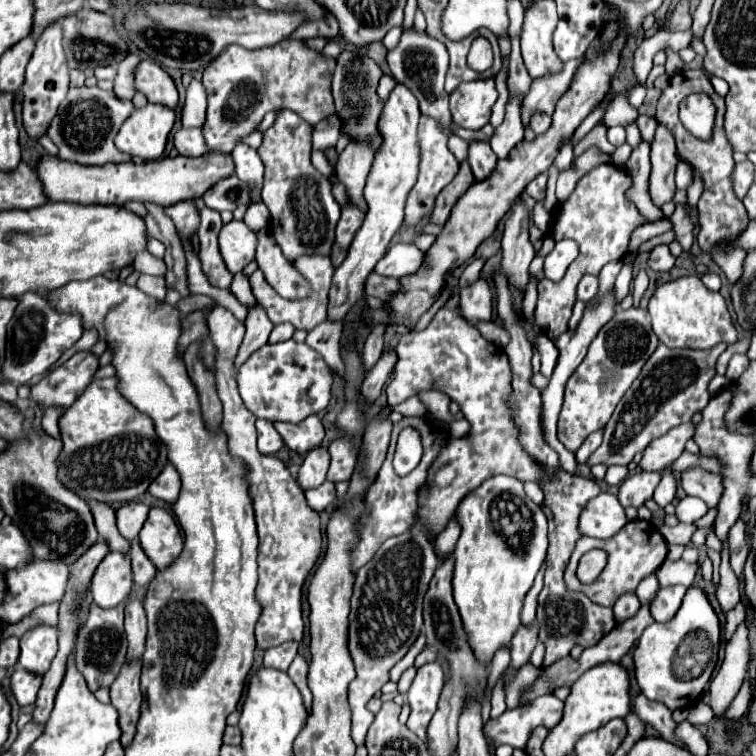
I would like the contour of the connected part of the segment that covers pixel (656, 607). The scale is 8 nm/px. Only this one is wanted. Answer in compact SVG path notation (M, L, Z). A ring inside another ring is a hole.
M673 585L673 587L661 587L655 595L655 599L651 601L651 613L655 617L655 621L665 623L669 619L673 619L673 615L679 611L683 595L685 595L685 587L683 585Z

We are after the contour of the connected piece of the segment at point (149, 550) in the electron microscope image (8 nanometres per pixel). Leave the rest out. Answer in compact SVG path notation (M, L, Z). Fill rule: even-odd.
M161 507L149 509L149 517L139 533L139 541L145 549L145 555L149 555L157 569L167 567L181 553L183 547L177 521L167 509Z

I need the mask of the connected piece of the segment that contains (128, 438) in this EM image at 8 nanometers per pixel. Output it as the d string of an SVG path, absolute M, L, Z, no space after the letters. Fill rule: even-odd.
M95 379L89 385L89 391L73 403L73 407L67 407L61 417L61 439L63 439L63 451L59 455L59 479L69 487L73 493L81 495L85 501L97 499L103 503L115 503L115 501L131 501L143 495L153 479L163 471L163 467L169 463L167 459L167 445L161 443L161 439L155 433L153 421L137 411L117 389L119 379Z

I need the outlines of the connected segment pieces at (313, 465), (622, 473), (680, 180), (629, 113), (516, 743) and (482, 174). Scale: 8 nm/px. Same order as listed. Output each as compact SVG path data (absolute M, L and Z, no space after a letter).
M315 447L307 453L305 461L301 463L301 469L299 469L299 485L303 489L309 489L309 487L319 487L321 481L325 481L325 475L327 475L327 469L329 469L329 451L327 447Z
M613 465L607 469L607 475L605 475L605 483L609 487L613 485L619 485L623 479L627 477L627 467L619 467L619 465Z
M679 163L677 165L677 187L687 189L689 183L691 183L691 167L687 163Z
M619 93L609 105L607 105L607 111L603 115L603 123L607 127L613 127L613 125L621 125L621 127L627 127L631 123L637 121L637 111L629 105L629 101L623 97L623 93Z
M543 695L527 707L515 707L513 711L505 711L497 719L489 719L483 725L483 735L495 745L511 745L515 749L525 749L529 739L529 731L533 727L555 727L563 717L563 701L555 695Z
M473 141L469 145L469 165L477 181L489 177L497 165L497 155L485 141Z

